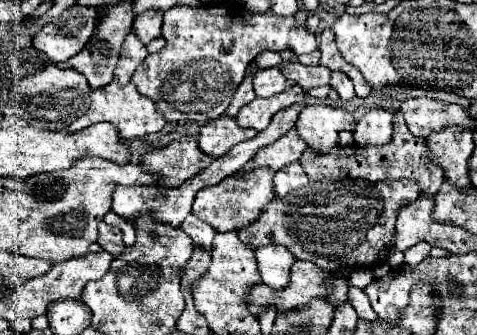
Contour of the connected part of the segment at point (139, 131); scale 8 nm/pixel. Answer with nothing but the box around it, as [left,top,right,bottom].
[68,81,166,139]

